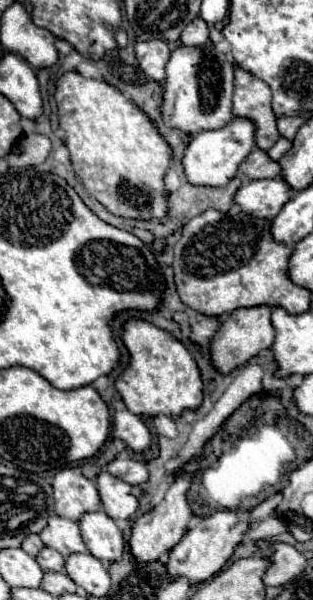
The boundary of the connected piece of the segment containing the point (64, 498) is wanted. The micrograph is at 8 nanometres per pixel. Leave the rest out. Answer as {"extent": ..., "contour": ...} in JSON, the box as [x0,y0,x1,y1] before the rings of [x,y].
{"extent":[53,468,99,520],"contour":[[[63,468],[53,478],[55,512],[61,518],[79,520],[87,510],[99,510],[99,492],[95,482],[85,478],[77,468]]]}

